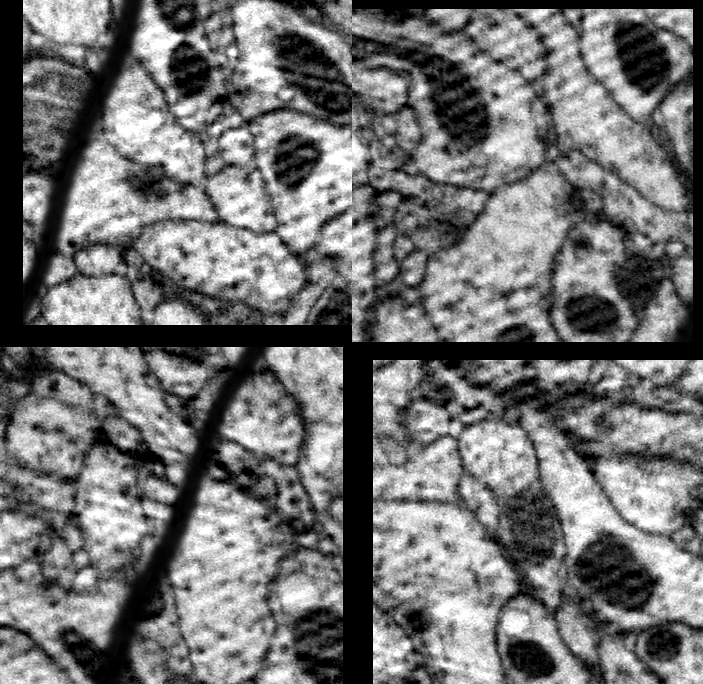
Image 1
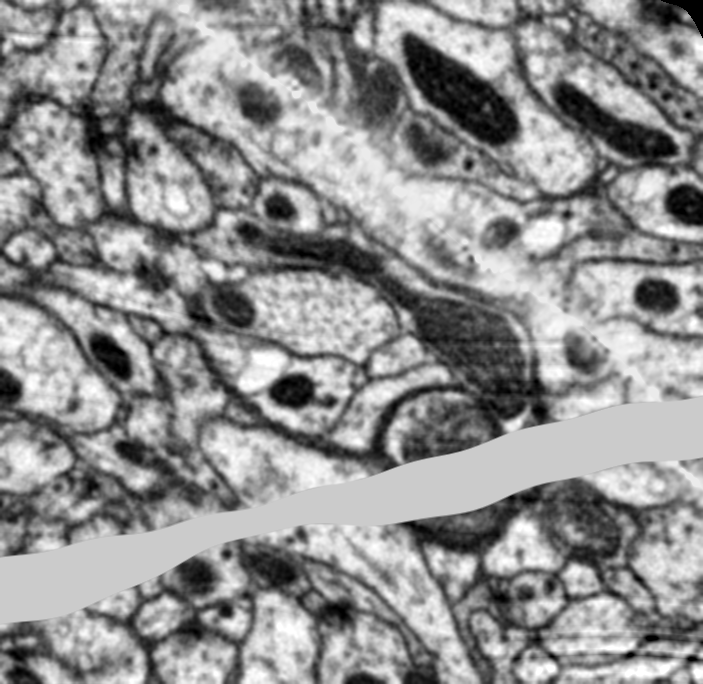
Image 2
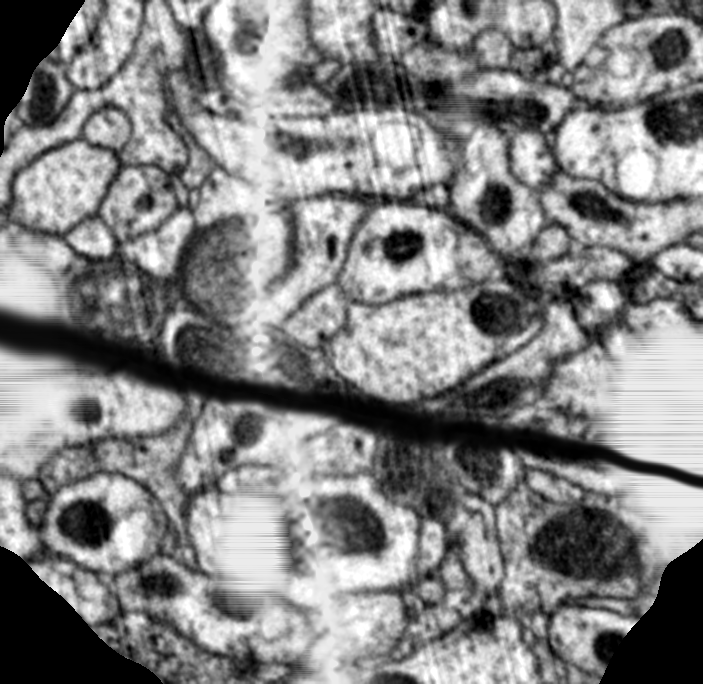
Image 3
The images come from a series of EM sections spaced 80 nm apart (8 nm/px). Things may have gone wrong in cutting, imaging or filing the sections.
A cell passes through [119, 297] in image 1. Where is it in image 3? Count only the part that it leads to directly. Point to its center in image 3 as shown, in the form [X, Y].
[61, 187]

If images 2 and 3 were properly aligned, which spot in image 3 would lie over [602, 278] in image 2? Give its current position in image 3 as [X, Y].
[135, 407]

